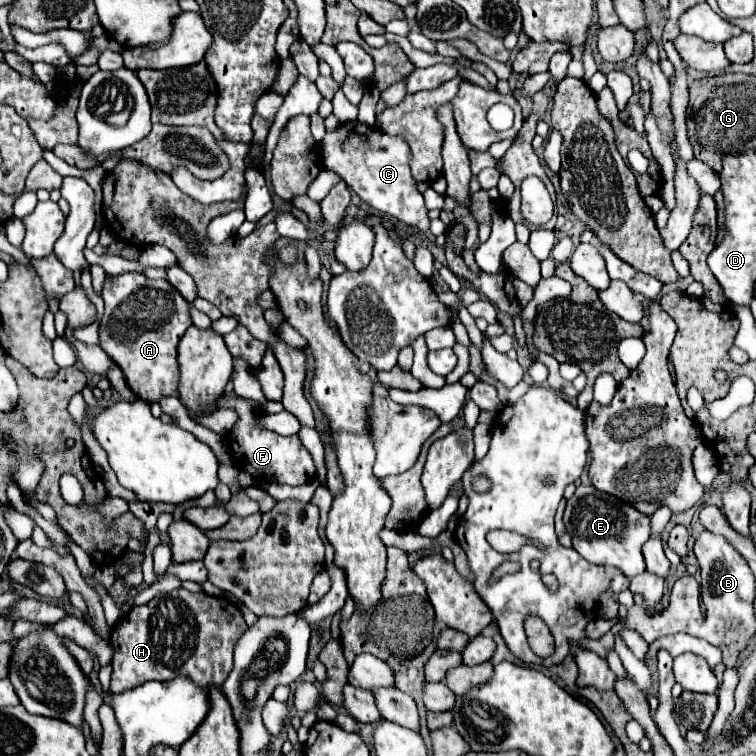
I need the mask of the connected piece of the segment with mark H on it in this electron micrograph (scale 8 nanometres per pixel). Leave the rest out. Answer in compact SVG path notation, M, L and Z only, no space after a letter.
M187 589L159 593L149 603L133 607L113 625L111 645L115 655L109 689L113 695L119 695L153 679L181 675L193 677L197 685L223 685L233 669L233 649L245 629L247 623L239 607L225 597L191 593Z

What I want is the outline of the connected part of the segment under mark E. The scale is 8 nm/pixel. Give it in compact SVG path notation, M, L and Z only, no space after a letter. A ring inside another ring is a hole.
M591 485L577 487L575 495L567 501L565 527L573 539L573 547L581 557L595 565L611 565L617 567L627 579L645 571L643 559L643 543L651 537L651 523L645 513L639 513L633 505L619 501L613 495L605 495Z

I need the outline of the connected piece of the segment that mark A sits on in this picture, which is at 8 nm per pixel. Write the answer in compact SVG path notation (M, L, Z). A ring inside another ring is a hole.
M125 273L117 275L103 285L103 301L105 301L105 315L99 323L99 339L101 349L121 367L123 377L131 391L145 401L155 403L159 397L173 395L179 397L179 363L177 363L177 343L183 333L191 327L189 317L189 303L169 285L169 281L153 281L147 279L143 273Z

